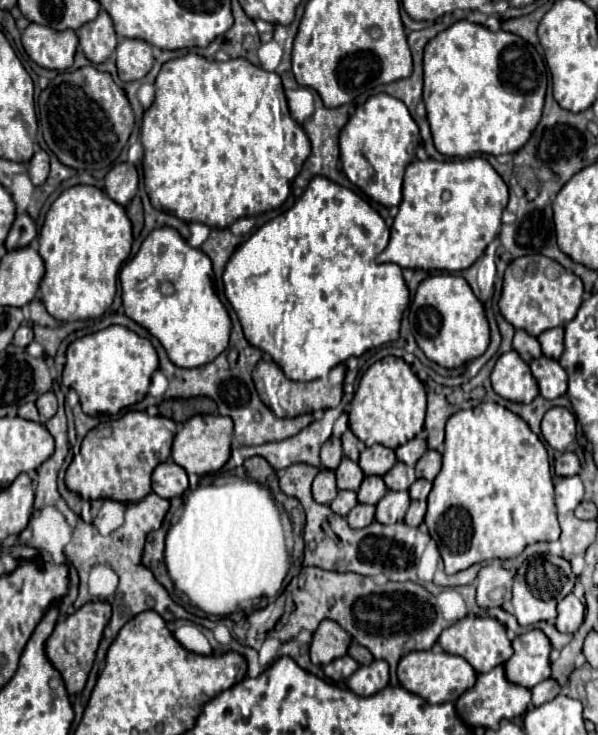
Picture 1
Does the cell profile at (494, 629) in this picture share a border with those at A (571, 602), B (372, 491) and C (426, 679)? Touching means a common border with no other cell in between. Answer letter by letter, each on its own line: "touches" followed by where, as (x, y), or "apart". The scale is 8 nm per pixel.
A: apart
B: apart
C: touches (459, 656)

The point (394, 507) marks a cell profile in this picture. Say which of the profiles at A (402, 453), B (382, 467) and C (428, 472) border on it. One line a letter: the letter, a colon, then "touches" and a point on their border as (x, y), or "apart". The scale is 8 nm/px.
A: apart
B: apart
C: apart

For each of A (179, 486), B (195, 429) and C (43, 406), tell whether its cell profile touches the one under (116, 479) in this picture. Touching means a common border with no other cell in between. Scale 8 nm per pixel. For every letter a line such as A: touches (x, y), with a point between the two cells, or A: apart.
A: touches (153, 471)
B: touches (172, 442)
C: apart

